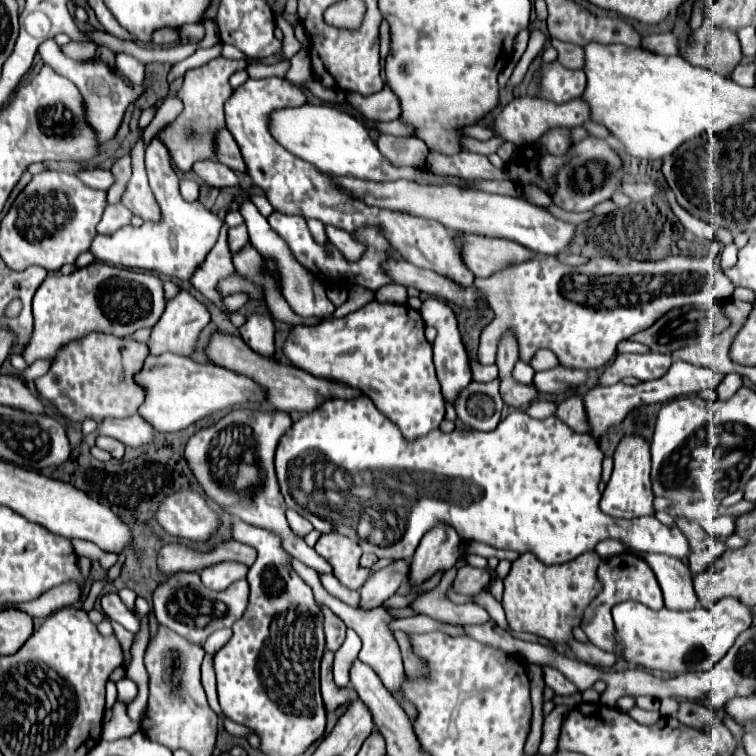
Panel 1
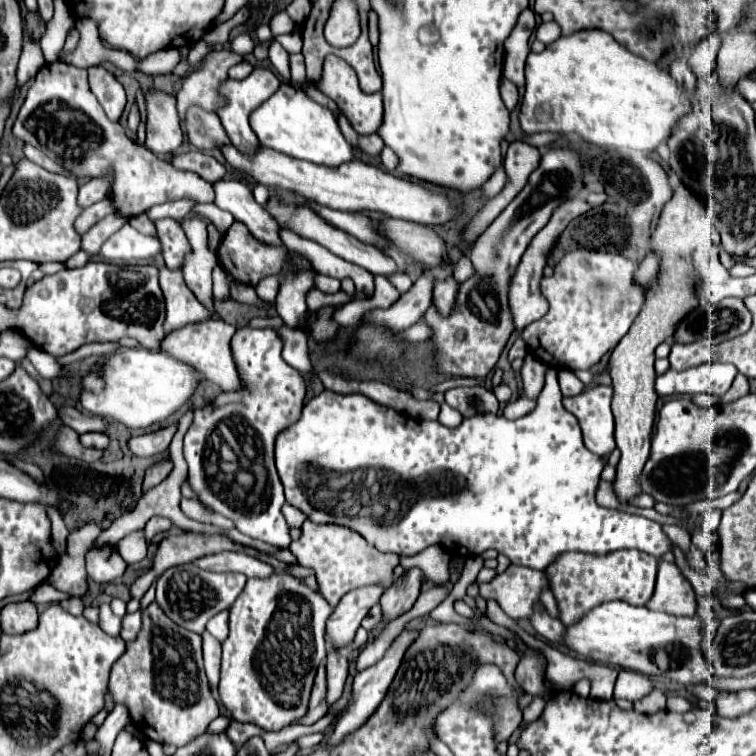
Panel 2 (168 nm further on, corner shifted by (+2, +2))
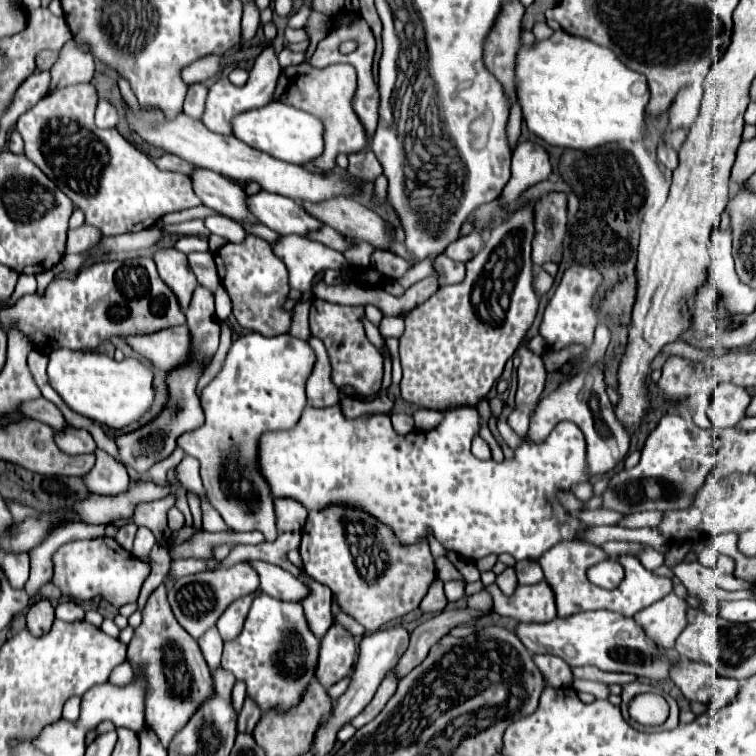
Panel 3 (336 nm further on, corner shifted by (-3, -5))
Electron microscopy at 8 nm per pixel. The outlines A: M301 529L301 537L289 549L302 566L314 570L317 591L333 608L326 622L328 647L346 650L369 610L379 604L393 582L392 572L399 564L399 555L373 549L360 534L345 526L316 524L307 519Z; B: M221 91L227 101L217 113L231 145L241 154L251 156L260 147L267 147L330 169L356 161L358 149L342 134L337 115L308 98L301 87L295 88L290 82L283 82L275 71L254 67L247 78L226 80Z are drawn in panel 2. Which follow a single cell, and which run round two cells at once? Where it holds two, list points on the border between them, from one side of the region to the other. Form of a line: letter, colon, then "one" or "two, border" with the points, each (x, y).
A: two, border (384, 589), (379, 582), (355, 587), (348, 591), (334, 608)
B: two, border (284, 82), (248, 118), (249, 125), (263, 146)

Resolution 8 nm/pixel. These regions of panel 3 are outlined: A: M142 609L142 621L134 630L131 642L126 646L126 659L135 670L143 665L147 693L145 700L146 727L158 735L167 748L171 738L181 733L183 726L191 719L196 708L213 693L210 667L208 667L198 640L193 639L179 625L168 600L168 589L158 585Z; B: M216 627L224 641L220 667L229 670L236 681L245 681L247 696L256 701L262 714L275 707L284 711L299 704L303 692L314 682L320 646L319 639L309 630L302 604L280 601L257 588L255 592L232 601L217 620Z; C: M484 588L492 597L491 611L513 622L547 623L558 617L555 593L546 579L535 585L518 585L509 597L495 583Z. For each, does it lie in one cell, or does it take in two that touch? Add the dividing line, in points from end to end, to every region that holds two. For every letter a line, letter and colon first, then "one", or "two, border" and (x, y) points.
A: one
B: two, border (262, 593), (250, 604), (242, 629), (238, 635), (224, 642)
C: one

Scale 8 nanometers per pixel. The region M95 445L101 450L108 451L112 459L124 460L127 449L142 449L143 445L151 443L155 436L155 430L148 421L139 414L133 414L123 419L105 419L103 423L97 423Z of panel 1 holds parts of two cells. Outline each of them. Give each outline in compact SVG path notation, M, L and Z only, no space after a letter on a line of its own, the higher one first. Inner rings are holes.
M139 414L123 419L105 419L103 423L97 423L97 433L122 442L126 449L130 449L130 446L142 449L143 445L151 443L155 436L152 425Z
M97 436L95 445L101 450L108 451L112 456L112 459L124 460L127 454L124 455L124 451L127 452L125 444L115 440L114 438L109 438L109 436Z

